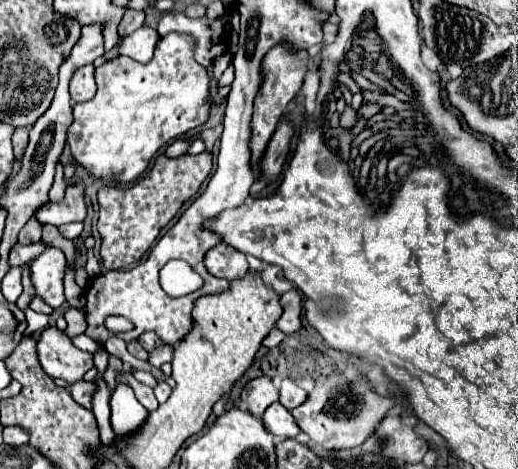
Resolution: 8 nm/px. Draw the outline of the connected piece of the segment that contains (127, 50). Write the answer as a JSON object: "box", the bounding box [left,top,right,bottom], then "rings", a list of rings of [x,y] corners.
{"box":[120,25,160,63],"rings":[[[142,25],[140,29],[136,29],[134,33],[124,37],[122,47],[120,47],[120,55],[132,57],[138,63],[148,63],[154,55],[158,39],[160,39],[160,35],[152,27]]]}

